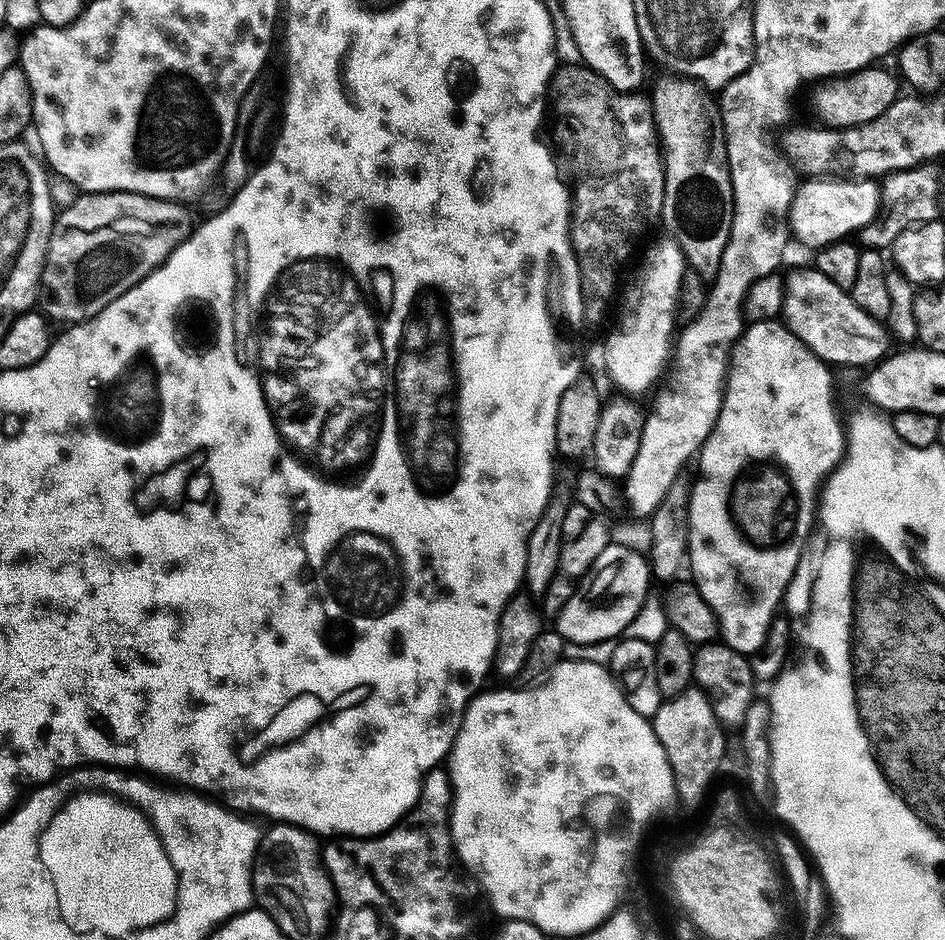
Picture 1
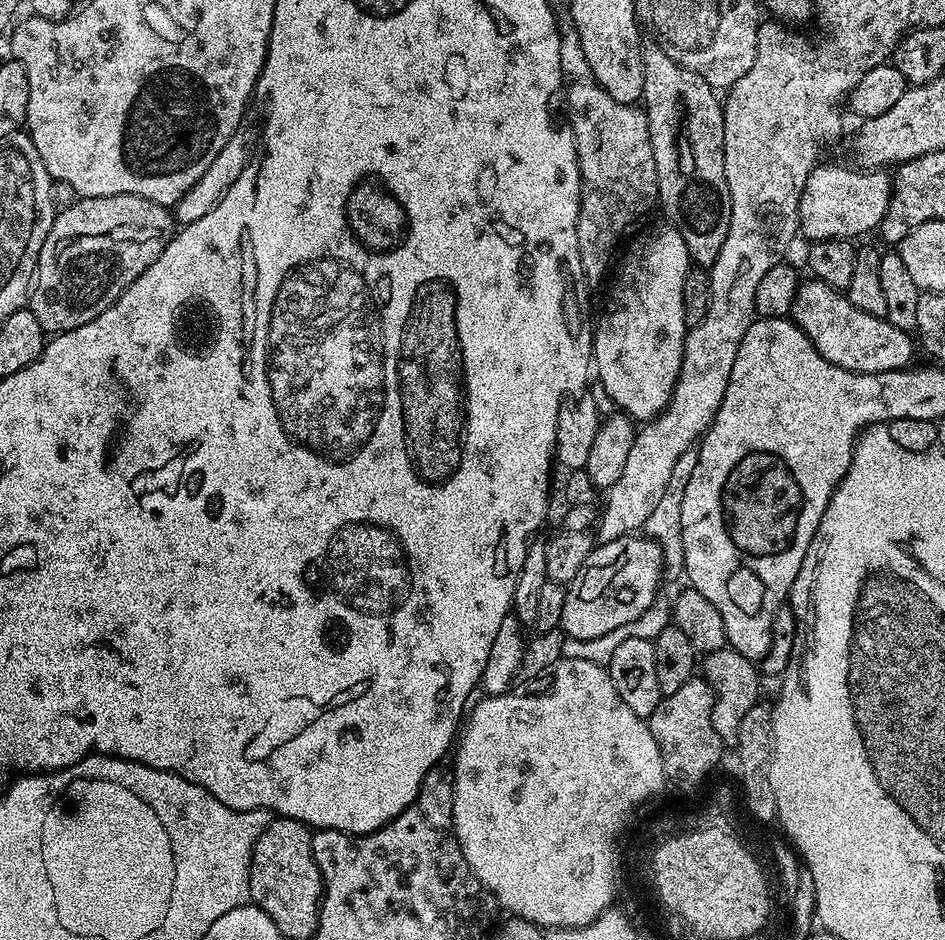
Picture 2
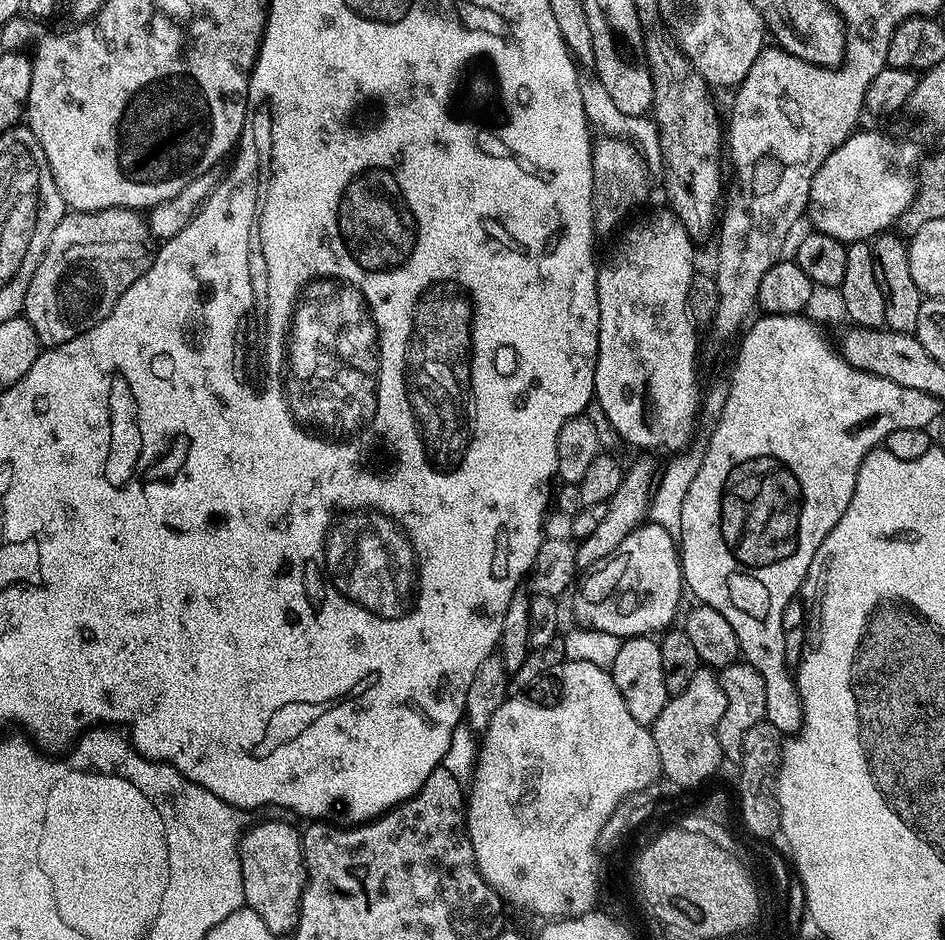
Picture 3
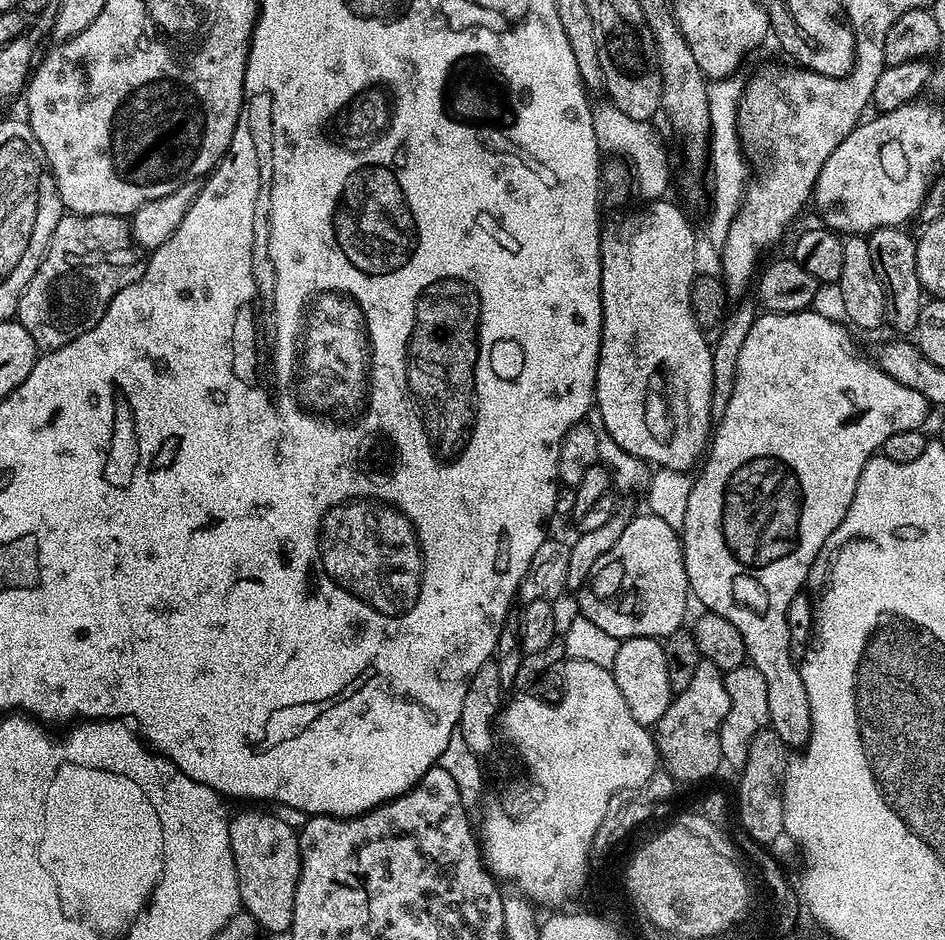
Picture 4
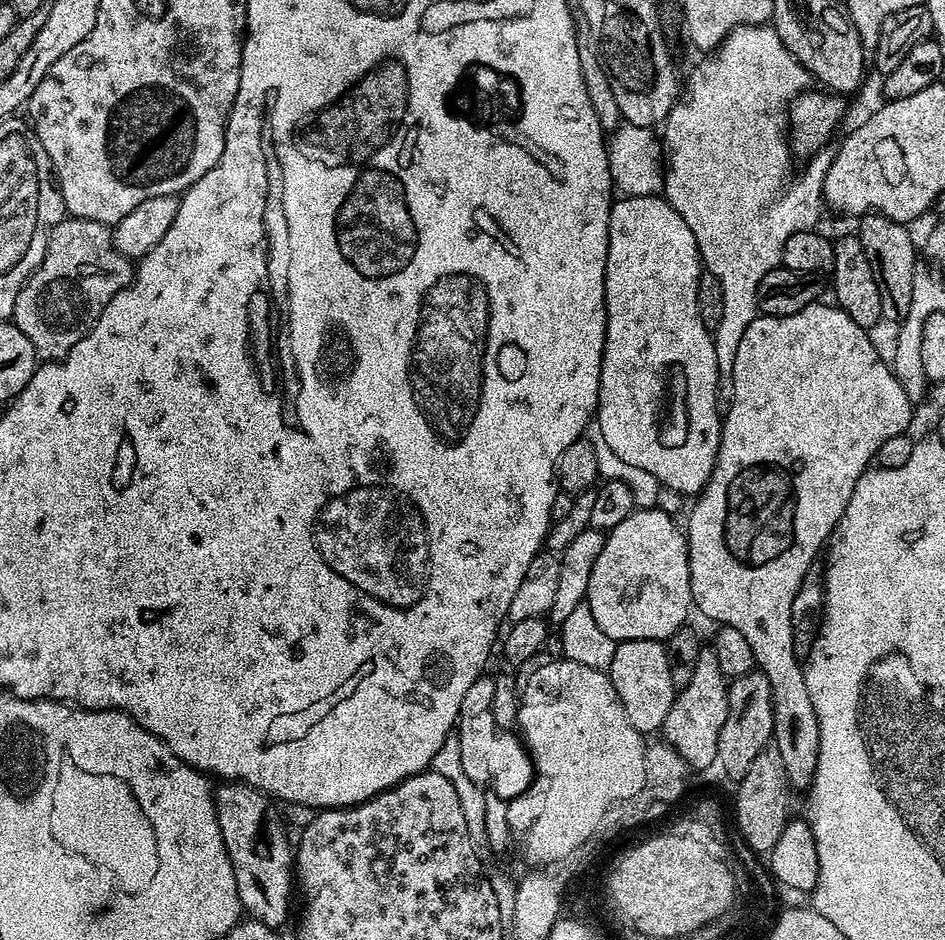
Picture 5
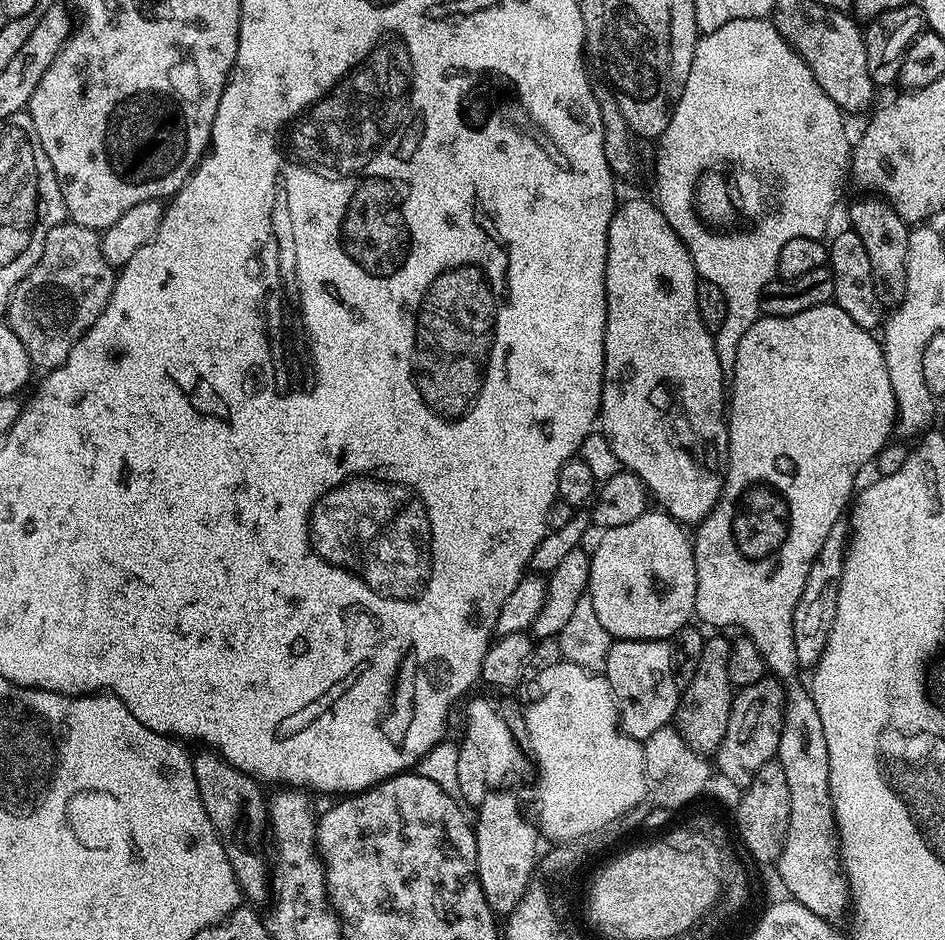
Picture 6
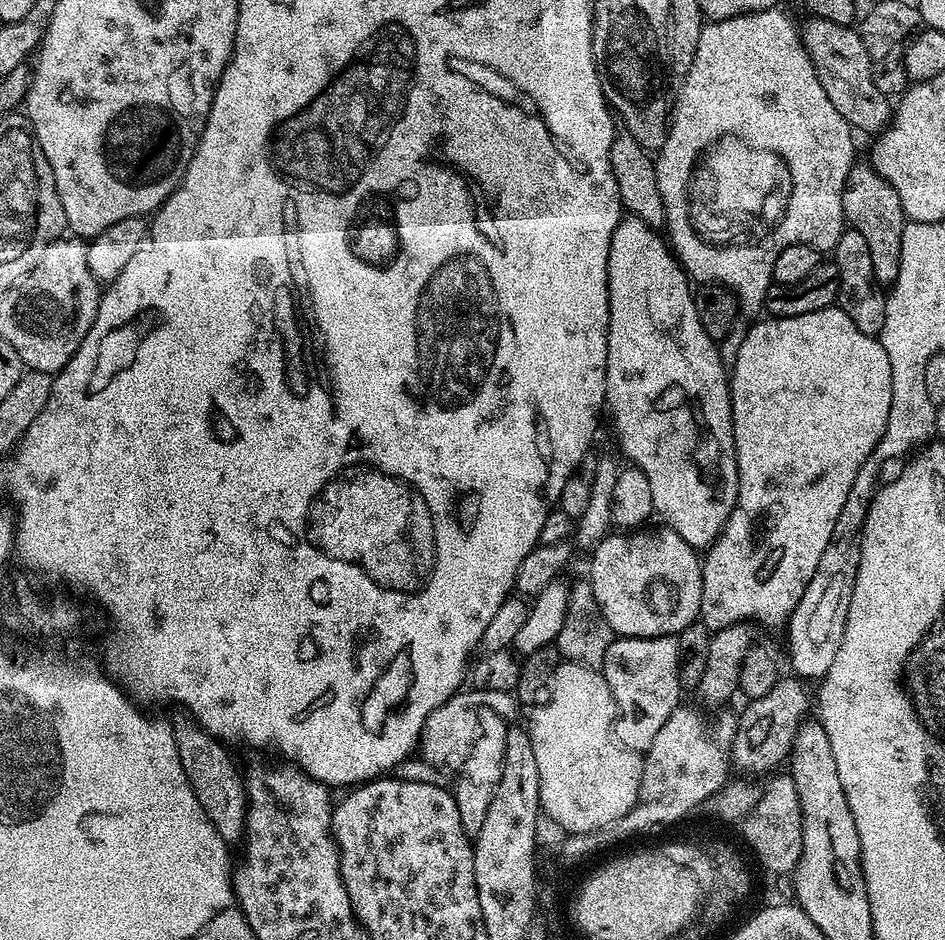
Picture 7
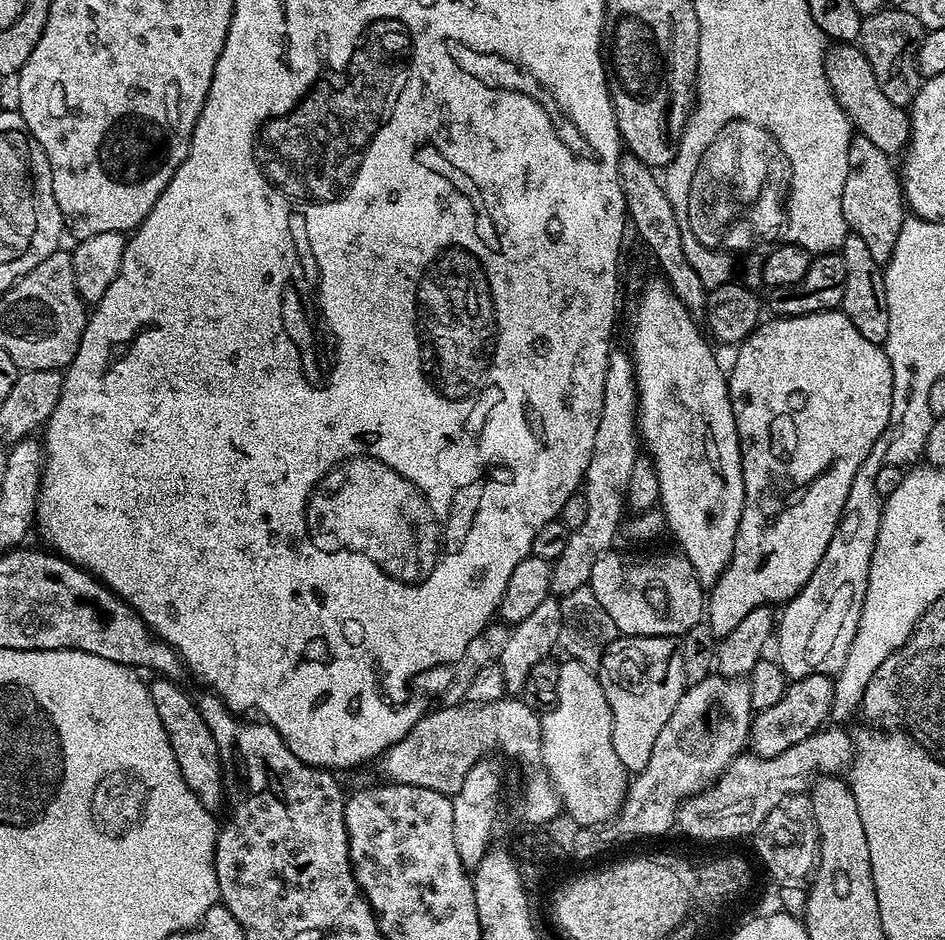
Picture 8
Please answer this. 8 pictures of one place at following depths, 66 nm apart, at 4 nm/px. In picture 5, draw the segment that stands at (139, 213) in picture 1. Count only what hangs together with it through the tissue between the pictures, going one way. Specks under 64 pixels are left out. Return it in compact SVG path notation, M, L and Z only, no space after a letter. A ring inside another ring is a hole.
M65 218L52 227L46 254L22 286L11 319L30 338L41 361L63 360L98 322L110 298L129 287L133 279L133 261L114 246L109 225Z

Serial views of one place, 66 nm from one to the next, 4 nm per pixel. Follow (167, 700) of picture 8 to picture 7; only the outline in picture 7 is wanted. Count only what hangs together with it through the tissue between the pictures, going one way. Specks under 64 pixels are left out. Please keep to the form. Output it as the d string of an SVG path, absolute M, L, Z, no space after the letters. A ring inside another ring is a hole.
M179 714L171 717L174 746L178 746L178 762L182 762L182 770L186 770L186 778L190 782L190 790L194 790L194 798L202 802L202 810L214 822L218 834L229 846L239 845L244 838L244 827L248 821L248 793L246 780L236 769L227 747L215 736L196 723L191 716Z

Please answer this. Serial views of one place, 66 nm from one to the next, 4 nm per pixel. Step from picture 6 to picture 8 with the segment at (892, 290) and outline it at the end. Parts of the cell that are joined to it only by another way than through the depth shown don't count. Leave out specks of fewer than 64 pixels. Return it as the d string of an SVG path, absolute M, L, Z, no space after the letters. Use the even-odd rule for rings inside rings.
M856 134L853 135L848 151L848 173L846 186L842 186L842 218L846 218L849 233L858 235L862 242L870 249L874 262L882 266L887 265L894 254L894 246L898 242L898 234L902 230L902 222L906 218L906 205L904 203L904 190L900 187L900 178L897 165L892 165L893 157L887 152L878 150L870 138Z

